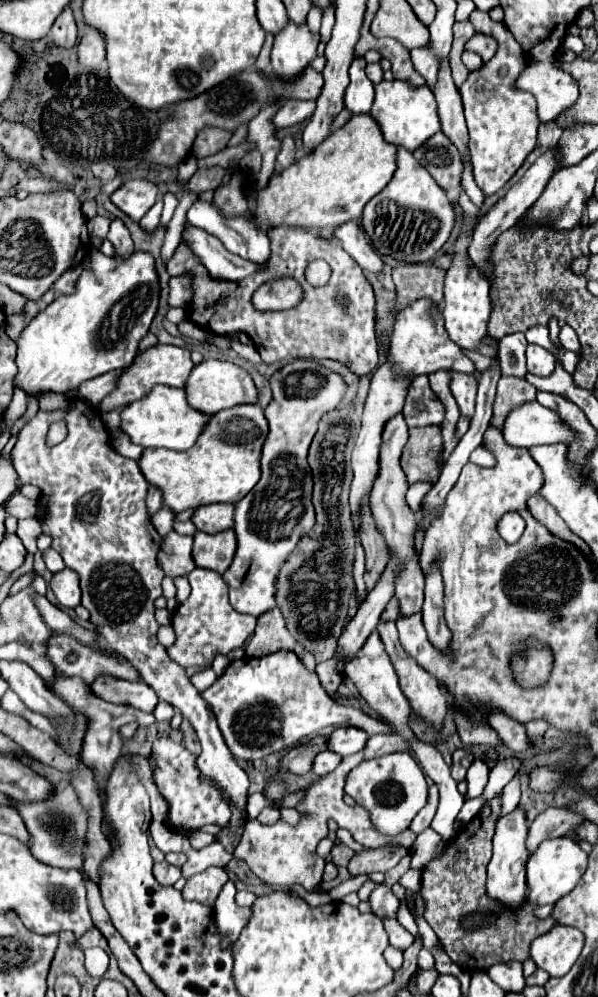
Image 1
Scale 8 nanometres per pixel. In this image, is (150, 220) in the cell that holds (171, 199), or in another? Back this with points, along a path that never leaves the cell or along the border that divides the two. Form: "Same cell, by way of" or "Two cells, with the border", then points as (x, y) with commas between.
Two cells, with the border (160, 226), (161, 215), (164, 207), (163, 195), (169, 192)

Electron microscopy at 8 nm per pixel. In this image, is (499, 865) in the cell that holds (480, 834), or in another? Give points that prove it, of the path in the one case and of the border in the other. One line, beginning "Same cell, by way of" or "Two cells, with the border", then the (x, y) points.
Two cells, with the border (500, 816), (492, 838), (492, 857), (487, 865), (488, 877), (486, 888), (490, 898), (504, 905)

